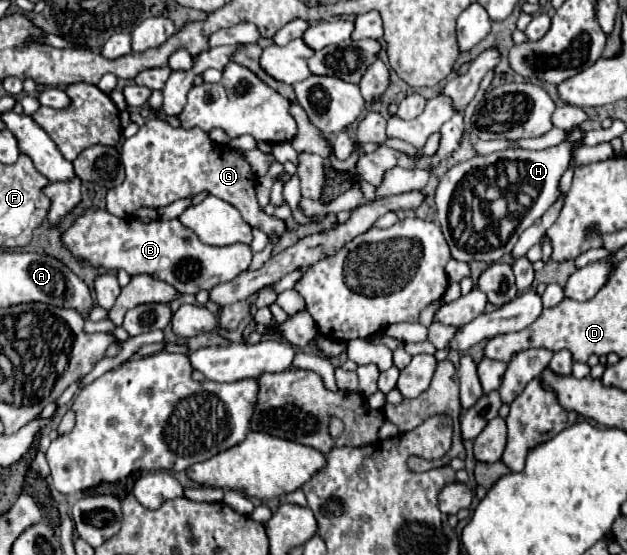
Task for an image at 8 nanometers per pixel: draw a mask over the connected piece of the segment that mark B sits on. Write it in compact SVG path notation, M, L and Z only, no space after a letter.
M87 208L81 216L77 216L73 226L61 234L61 242L73 258L95 268L103 266L107 270L125 270L129 276L149 274L155 280L175 286L183 294L197 294L203 288L229 282L251 264L249 246L233 244L217 248L201 244L197 234L185 228L177 218L141 222L135 218L119 218L99 208Z

